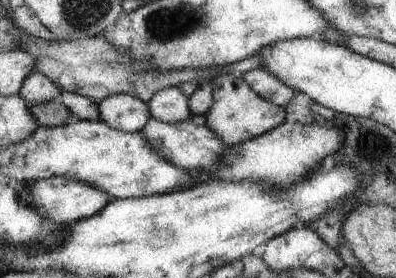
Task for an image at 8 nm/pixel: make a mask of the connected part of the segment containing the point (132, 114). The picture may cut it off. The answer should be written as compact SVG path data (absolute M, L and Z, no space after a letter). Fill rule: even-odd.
M115 94L98 103L100 119L122 132L140 132L151 119L146 102L129 94Z

